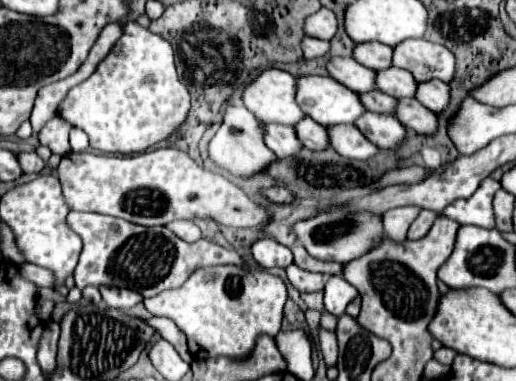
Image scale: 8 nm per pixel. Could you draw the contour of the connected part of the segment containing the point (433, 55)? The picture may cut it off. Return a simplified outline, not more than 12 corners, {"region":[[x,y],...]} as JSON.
{"region":[[409,38],[393,48],[393,66],[417,82],[449,82],[455,58],[441,44]]}

